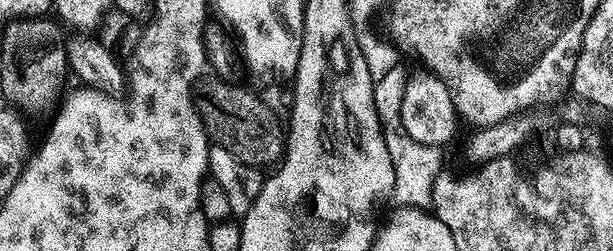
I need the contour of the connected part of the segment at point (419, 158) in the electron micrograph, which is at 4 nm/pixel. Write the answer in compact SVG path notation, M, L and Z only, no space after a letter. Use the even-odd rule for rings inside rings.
M400 66L388 70L380 80L375 81L373 90L373 102L379 115L379 121L383 127L385 146L389 150L389 158L393 161L393 190L391 191L394 203L402 208L419 208L427 210L431 208L433 198L433 182L439 173L444 171L443 156L438 147L422 144L409 134L403 125L403 99L405 98L405 86L409 75L408 69Z

